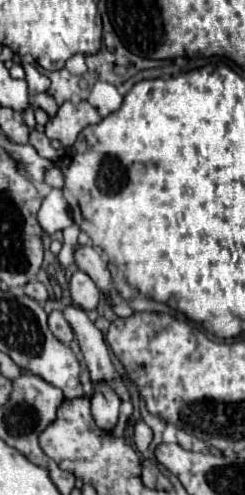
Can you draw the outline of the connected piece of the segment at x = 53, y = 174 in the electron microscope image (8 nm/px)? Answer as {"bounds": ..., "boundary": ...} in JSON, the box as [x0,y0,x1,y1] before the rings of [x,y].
{"bounds":[45,166,63,188],"boundary":[[[57,166],[45,170],[45,182],[51,186],[51,188],[61,188],[63,186],[63,174]]]}

